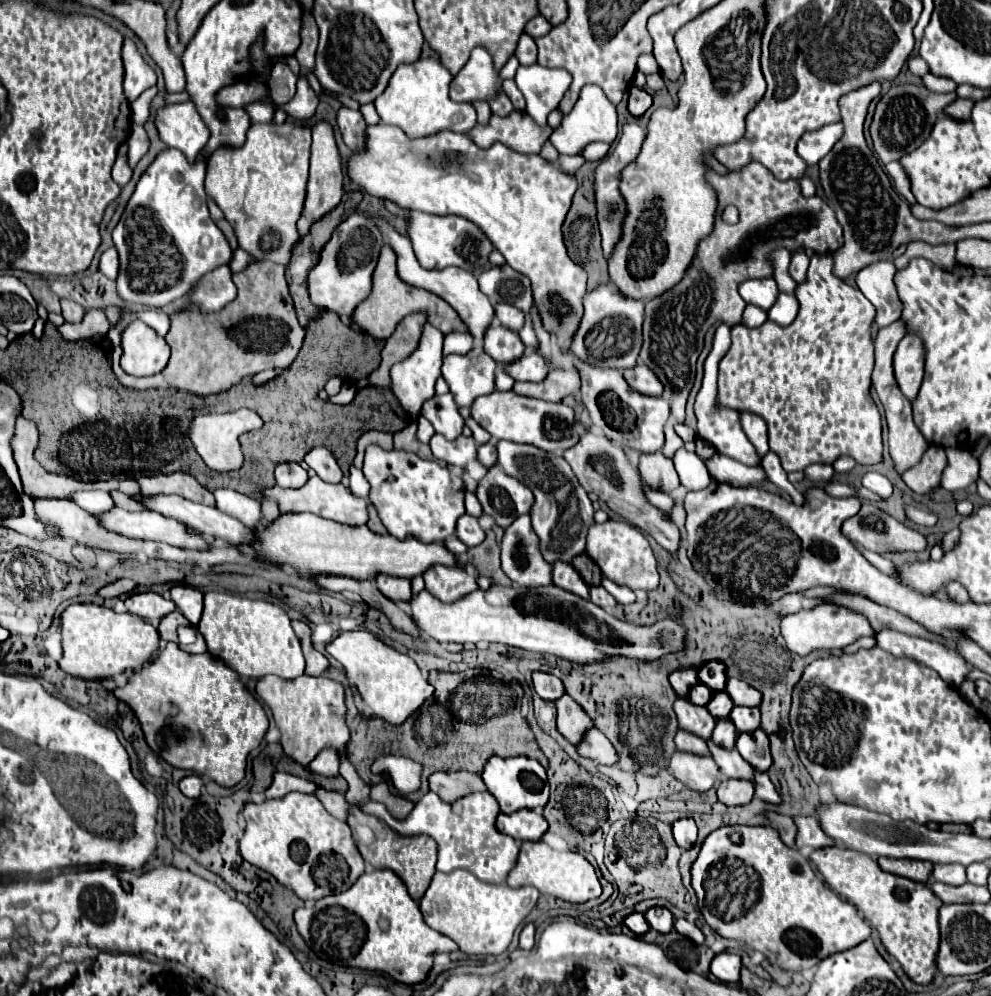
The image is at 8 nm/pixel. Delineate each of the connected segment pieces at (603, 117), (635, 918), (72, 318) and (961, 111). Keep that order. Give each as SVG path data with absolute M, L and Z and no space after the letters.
M589 84L589 86L583 86L583 90L579 94L579 100L575 102L573 110L563 116L561 124L553 130L549 140L559 150L559 154L575 156L575 154L581 154L583 148L589 142L609 142L611 144L615 138L617 138L617 110L615 110L615 104L611 104L607 100L607 96L603 94L603 90L599 90L599 86Z
M639 912L629 914L629 916L625 918L625 924L627 924L627 928L629 928L631 932L635 932L637 936L643 936L643 934L649 930L649 924L647 924L645 916L639 914Z
M61 300L61 308L63 308L63 318L65 322L81 322L85 310L83 306L79 306L77 302L73 300Z
M959 98L957 102L953 102L953 104L949 104L949 106L947 106L945 114L949 114L949 116L953 116L953 118L963 120L963 118L969 118L969 114L971 114L971 106L975 106L975 100Z

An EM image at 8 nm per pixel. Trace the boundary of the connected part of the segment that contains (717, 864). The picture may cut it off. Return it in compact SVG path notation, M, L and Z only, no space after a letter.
M733 824L713 830L705 838L699 856L691 866L691 886L699 898L699 910L717 934L745 942L749 948L763 952L771 964L777 964L783 970L801 972L813 968L823 958L849 950L871 934L871 928L859 918L857 908L851 902L841 900L835 892L829 892L821 876L813 872L811 862L805 860L797 848L785 846L779 832L771 826Z

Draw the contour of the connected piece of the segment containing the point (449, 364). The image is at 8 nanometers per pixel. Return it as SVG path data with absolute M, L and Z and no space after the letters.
M475 346L469 354L447 354L443 358L443 378L459 406L471 406L475 398L495 390L495 360Z

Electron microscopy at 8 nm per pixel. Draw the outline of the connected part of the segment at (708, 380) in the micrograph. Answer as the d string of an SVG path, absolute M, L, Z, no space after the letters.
M721 323L717 332L715 332L715 340L713 340L713 348L705 360L705 376L703 376L703 386L695 398L695 416L697 416L697 456L701 460L707 460L717 452L737 460L737 462L743 462L747 466L759 466L761 464L761 458L755 450L755 446L749 442L749 438L745 436L743 428L741 428L741 422L739 422L739 412L735 410L729 410L729 408L715 408L713 402L715 402L715 396L717 396L717 372L719 372L719 360L725 356L731 345L731 328L724 323Z

